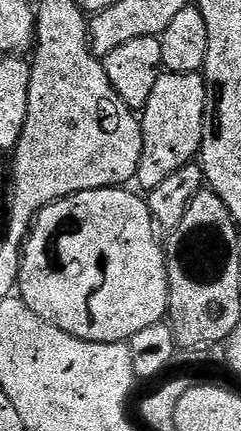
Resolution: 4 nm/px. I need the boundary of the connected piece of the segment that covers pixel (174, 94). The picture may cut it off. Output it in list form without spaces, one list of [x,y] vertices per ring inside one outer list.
[[[163,73],[159,81],[155,81],[151,98],[139,115],[143,133],[143,153],[139,157],[135,183],[142,192],[155,190],[162,181],[171,177],[171,173],[183,169],[183,165],[194,162],[200,156],[206,101],[204,74]]]

